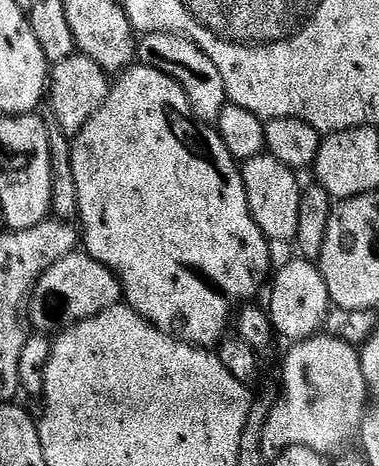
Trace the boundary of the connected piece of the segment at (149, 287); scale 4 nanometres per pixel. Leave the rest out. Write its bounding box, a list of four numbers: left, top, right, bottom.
[71,63,274,347]

